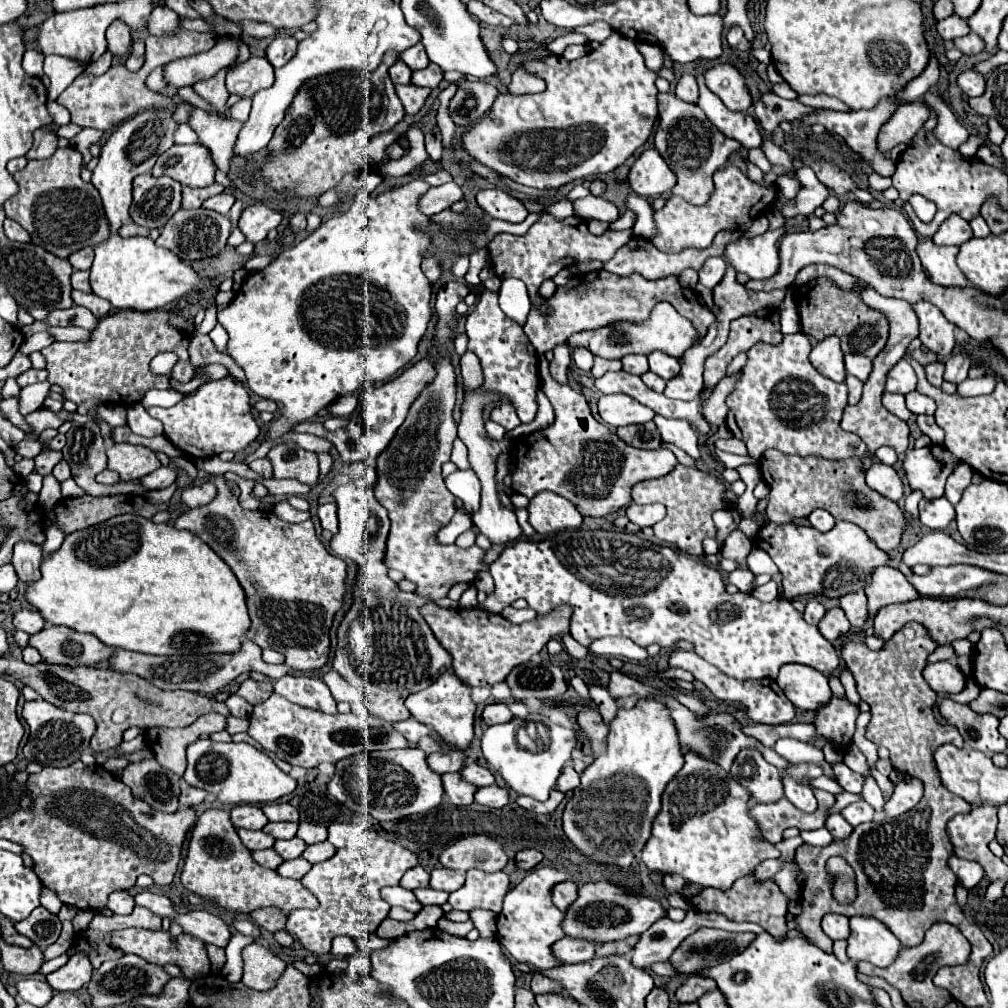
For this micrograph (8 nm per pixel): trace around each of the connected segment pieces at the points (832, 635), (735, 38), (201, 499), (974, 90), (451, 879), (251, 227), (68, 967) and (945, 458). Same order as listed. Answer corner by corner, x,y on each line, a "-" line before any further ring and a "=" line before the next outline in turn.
831,608
827,610
827,614
823,616
823,620
819,622
819,632
829,640
837,640
839,636
847,634
847,630
851,628
851,624
847,622
847,616
841,608
=
731,26
731,28
729,28
729,32
727,32
727,42
729,42
731,48
737,48
737,50
749,50
749,48
751,48
749,40
745,38
745,34
743,34
743,30
741,30
739,26
=
203,482
201,486
195,488
185,488
181,494
181,500
189,506
189,508
197,508
203,504
209,504
215,498
217,489
213,482
=
965,70
957,76
957,86
967,96
979,96
985,90
985,78
975,70
=
435,868
431,872
431,880
429,886
433,890
443,890
443,892
453,892
457,888
461,888
465,882
465,874
449,870
449,868
=
251,204
243,210
239,220
239,230
245,234
245,238
253,244
265,240
267,232
277,228
281,224
281,214
267,208
265,204
=
73,954
65,966
47,974
47,984
53,990
73,992
73,990
83,988
91,980
91,972
93,972
93,966
87,954
=
925,446
911,450
905,458
905,474
911,488
919,488
927,500
943,496
943,486
947,476
953,472
959,460
941,446

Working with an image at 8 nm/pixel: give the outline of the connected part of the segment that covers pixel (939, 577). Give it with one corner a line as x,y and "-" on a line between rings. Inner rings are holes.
935,566
927,576
911,576
911,584
921,596
955,598
961,592
997,582
999,574
975,566

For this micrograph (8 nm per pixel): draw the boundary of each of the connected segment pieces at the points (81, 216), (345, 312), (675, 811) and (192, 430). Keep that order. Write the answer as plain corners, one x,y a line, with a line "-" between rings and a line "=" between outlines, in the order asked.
73,146
57,148
47,160
31,160
23,170
13,174
19,184
19,192
3,206
7,218
19,222
29,232
33,244
43,246
59,258
67,258
71,252
85,246
97,246
109,236
99,192
93,184
85,184
81,180
79,168
81,152
=
411,180
409,184
401,186
399,190
391,190
391,192
383,192
379,196
359,196
353,200
349,210
329,218
325,224
321,224
311,236
307,236
305,240
297,242
291,248
285,248
279,258
269,264
265,270
259,272
251,272
245,282
241,284
241,290
235,294
235,300
227,306
227,316
217,316
219,324
227,330
229,334
229,342
227,342
227,354
243,368
245,376
247,376
247,384
251,388
251,392
255,392
261,398
269,398
277,404
283,404
279,410
279,418
273,420
267,438
277,438
283,432
289,432
295,424
315,416
319,410
323,410
325,406
329,406
331,402
335,402
335,398
341,398
345,394
351,394
355,390
359,390
365,382
379,382
379,380
387,380
393,374
397,374
399,368
403,368
409,360
413,360
413,356
417,354
417,344
421,340
421,336
427,330
427,324
431,320
431,284
425,278
425,274
421,272
421,262
427,256
429,248
431,248
431,222
429,218
419,210
419,198
429,190
431,186
423,180
=
693,752
685,754
685,766
679,774
667,784
663,792
663,806
653,822
653,832
643,848
643,862
649,870
661,874
679,874
693,884
713,886
719,890
729,890
735,880
747,876
755,870
755,866
767,858
777,858
779,850
763,838
763,842
755,842
753,836
761,836
757,830
757,822
747,814
749,794
743,786
739,786
727,772
723,772
715,762
707,762
=
233,378
215,380
203,384
199,390
185,394
181,402
171,408
149,408
153,418
163,424
165,438
193,458
211,458
221,452
241,452
245,450
259,434
259,426
251,414
249,392
243,384
237,384

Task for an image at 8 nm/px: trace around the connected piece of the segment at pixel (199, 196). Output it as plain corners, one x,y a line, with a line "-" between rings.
211,184
207,188
189,188
189,186
183,186
183,202
181,206
183,208
201,208
201,202
223,192
225,188
221,184

